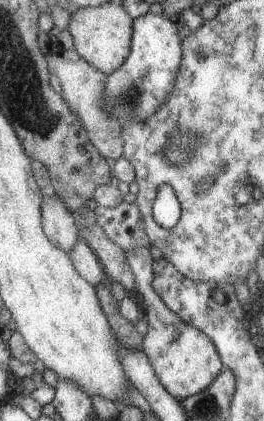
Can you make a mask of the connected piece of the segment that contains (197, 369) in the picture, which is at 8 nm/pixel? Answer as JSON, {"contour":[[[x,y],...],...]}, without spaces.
{"contour":[[[139,247],[126,250],[127,262],[133,270],[137,290],[145,302],[144,314],[148,323],[148,332],[143,335],[143,350],[163,388],[177,400],[203,392],[223,372],[225,368],[211,338],[194,326],[181,320],[171,312],[163,300],[157,296],[153,284],[153,256],[150,248]]]}

